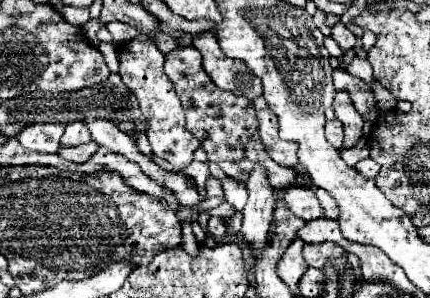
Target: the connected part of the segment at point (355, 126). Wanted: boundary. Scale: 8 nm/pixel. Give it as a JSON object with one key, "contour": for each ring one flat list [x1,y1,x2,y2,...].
{"contour":[[336,92,336,98,334,98,334,112,336,112,336,118,342,122,344,126,344,142,340,146,340,150,344,148,352,148,356,146,356,142,362,138,362,126,364,126,364,120,362,116,356,112,354,104,350,102,348,94,346,92]]}

